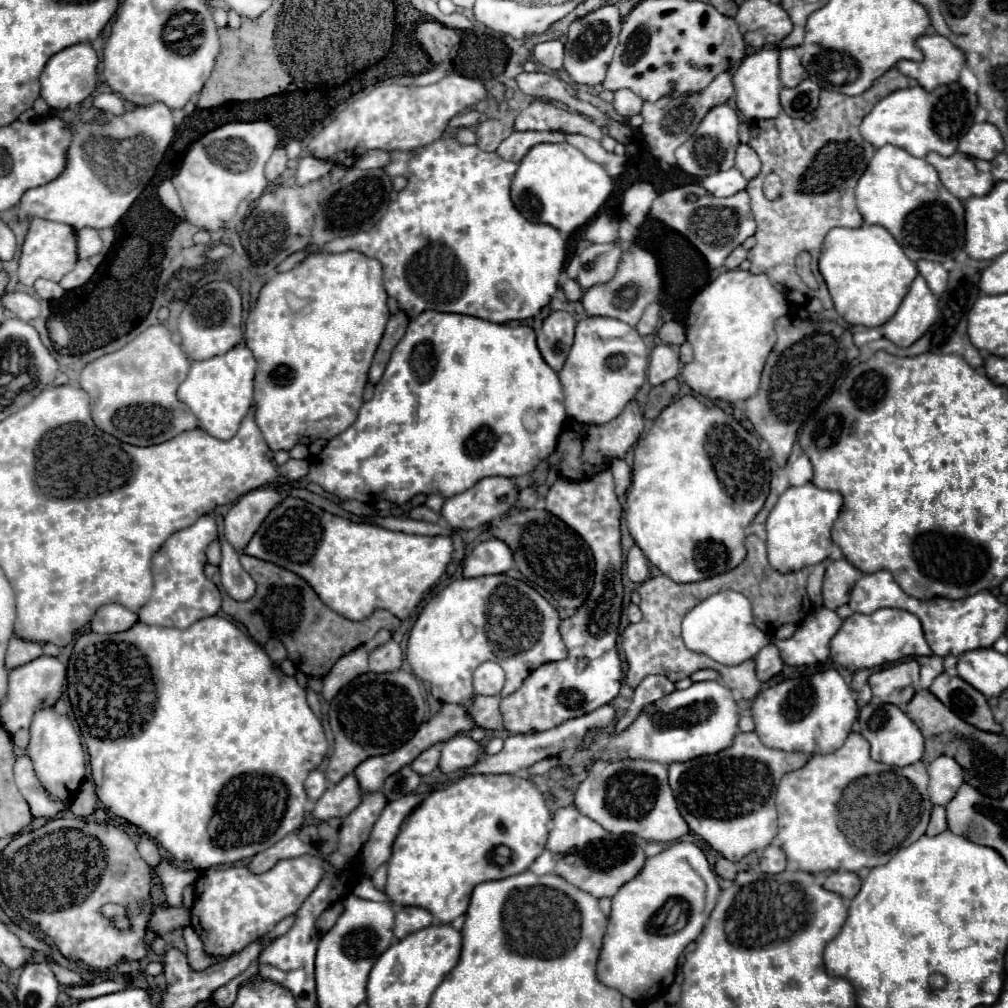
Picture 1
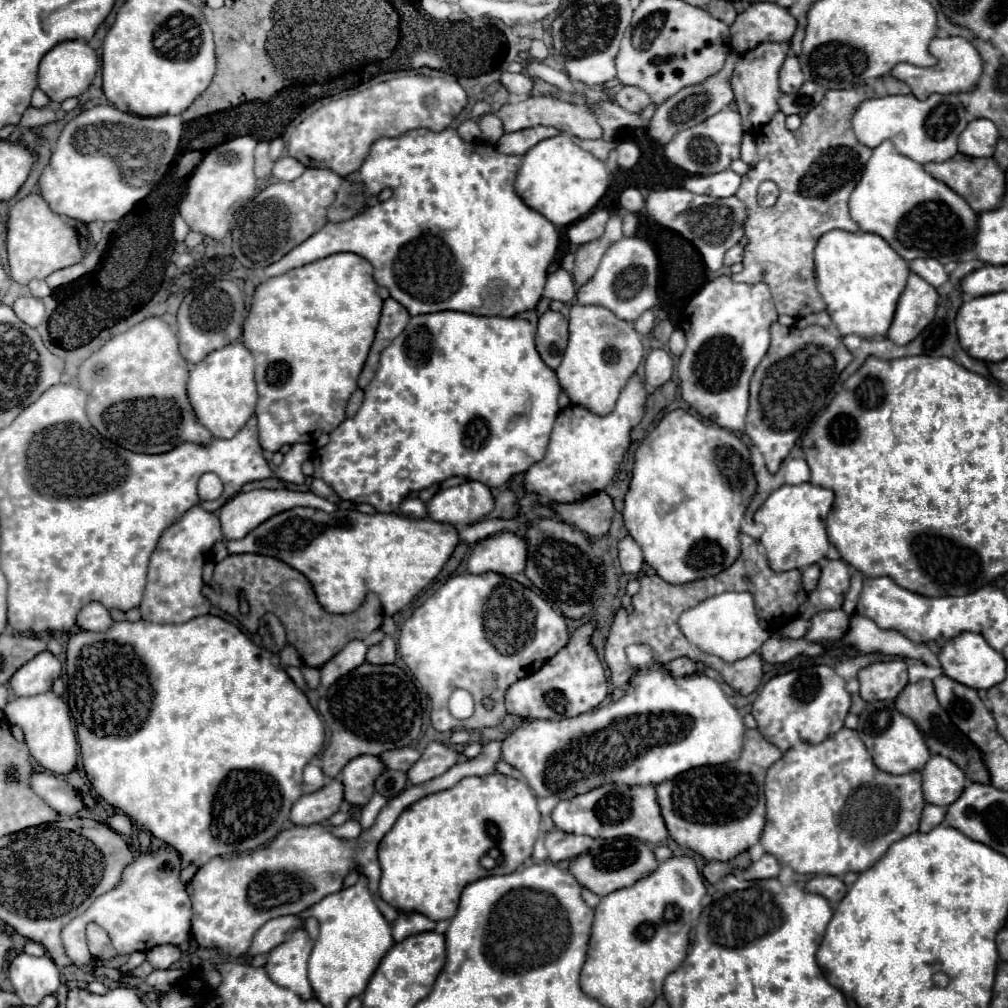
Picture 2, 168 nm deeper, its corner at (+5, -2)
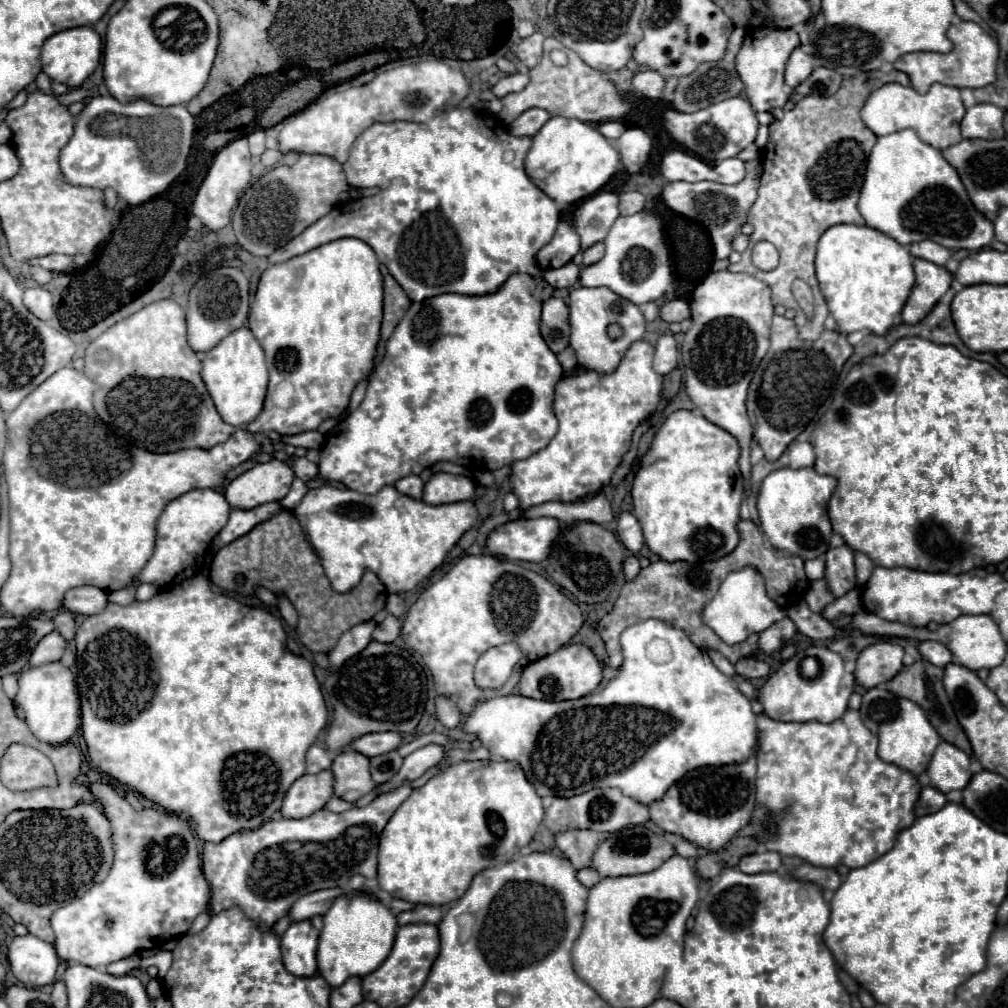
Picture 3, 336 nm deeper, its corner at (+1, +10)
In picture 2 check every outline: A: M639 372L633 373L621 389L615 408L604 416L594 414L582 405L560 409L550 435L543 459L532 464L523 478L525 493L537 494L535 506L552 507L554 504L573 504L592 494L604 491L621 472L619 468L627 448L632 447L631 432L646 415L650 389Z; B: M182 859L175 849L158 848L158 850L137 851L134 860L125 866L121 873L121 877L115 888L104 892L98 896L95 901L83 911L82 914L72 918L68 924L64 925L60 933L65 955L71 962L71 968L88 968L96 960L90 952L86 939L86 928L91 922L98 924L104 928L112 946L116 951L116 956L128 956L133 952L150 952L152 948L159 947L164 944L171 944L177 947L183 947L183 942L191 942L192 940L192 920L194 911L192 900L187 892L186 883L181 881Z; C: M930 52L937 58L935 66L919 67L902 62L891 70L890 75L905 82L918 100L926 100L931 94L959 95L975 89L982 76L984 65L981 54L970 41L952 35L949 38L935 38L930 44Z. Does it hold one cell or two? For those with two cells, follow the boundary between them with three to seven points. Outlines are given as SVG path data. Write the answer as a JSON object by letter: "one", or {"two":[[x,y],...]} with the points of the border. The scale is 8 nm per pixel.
{"A":"one","B":"one","C":"one"}

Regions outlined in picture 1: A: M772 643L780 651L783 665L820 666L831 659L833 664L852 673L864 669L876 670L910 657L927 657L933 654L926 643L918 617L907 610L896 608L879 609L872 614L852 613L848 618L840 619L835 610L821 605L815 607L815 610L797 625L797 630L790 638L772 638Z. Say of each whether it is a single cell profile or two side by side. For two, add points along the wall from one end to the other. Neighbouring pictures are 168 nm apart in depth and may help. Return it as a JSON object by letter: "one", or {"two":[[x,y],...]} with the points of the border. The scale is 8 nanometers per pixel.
{"A":{"two":[[843,619],[841,626],[829,641],[829,658]]}}

